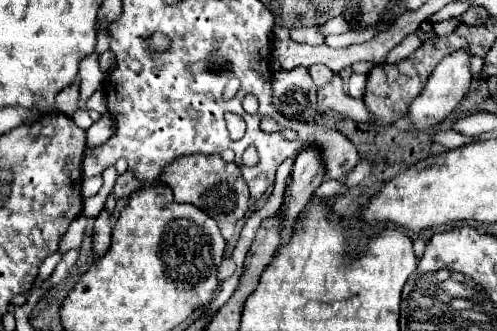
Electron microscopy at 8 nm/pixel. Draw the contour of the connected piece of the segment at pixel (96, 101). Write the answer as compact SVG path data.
M100 90L90 96L90 100L86 102L86 110L96 110L96 112L100 112L100 114L106 114L106 112L108 112L106 98L104 98L104 94L102 94Z

